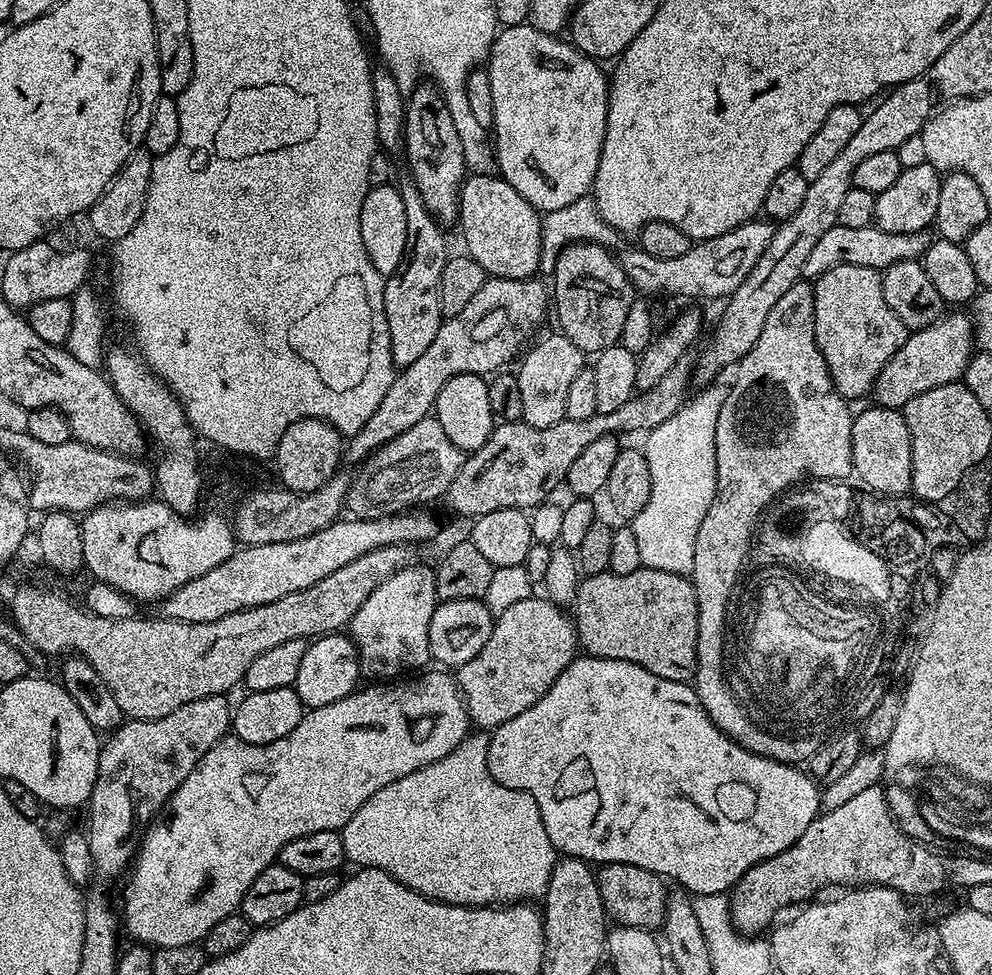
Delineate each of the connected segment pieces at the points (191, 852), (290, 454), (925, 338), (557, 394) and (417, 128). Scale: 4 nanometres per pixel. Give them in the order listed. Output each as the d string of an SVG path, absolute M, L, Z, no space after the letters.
M425 671L403 682L376 682L371 685L373 688L360 686L346 698L338 698L338 702L330 702L330 706L318 706L305 711L302 722L298 722L298 726L294 726L294 730L290 730L288 735L286 741L288 756L268 756L267 747L242 742L235 734L229 734L214 746L210 746L210 750L206 750L196 769L184 779L182 786L178 786L178 790L174 790L167 804L156 815L156 819L144 829L140 849L136 851L136 859L132 861L126 876L128 885L124 888L123 931L127 935L129 932L136 939L133 941L137 945L147 946L153 950L200 944L216 923L222 922L222 918L233 915L239 909L240 903L244 901L246 890L250 890L250 885L254 883L254 878L258 878L262 870L279 861L280 851L282 846L286 846L286 842L294 842L294 838L302 838L306 834L318 834L322 830L334 832L344 828L346 822L350 822L350 818L358 814L360 807L378 790L382 790L382 786L390 786L390 782L398 782L398 778L406 778L406 774L414 774L414 770L422 770L422 766L430 766L430 762L438 762L438 758L446 758L446 754L454 751L464 737L469 735L468 708L464 705L464 698L460 694L460 689L456 687L455 679L449 673L448 676L444 673L447 671L432 671Z
M302 418L286 426L286 434L282 434L282 442L278 442L274 453L279 483L291 492L316 492L336 475L342 464L345 447L338 429L324 420Z
M949 311L928 328L915 329L904 339L903 346L886 362L876 379L874 397L879 407L902 410L910 398L918 398L918 394L926 394L926 390L934 390L934 386L950 384L963 377L974 354L974 325L971 315L964 313L963 316L960 312L963 311Z
M553 330L549 336L542 336L519 357L520 368L515 369L522 394L520 420L535 428L554 426L559 420L564 419L568 387L578 375L578 370L586 366L586 353L578 350L578 346L574 346L574 342L570 342L570 338L566 338L563 332Z
M435 86L424 87L413 88L407 97L402 152L408 155L408 168L412 171L410 180L416 184L426 210L440 222L455 221L460 215L460 186L466 179L462 142L458 142L458 130L454 130L454 118L450 118L450 110L440 89Z

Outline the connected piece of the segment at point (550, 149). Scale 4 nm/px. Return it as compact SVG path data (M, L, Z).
M531 23L515 24L509 28L501 27L496 33L496 40L492 44L492 51L488 53L486 61L486 71L490 78L490 90L494 93L494 118L492 119L491 131L494 133L494 147L496 149L496 166L499 175L526 202L530 202L541 213L562 210L562 206L570 206L570 202L578 202L578 198L589 195L592 191L592 183L598 174L598 158L602 150L602 142L606 134L606 118L608 117L608 89L610 87L609 77L604 76L604 72L599 63L593 60L591 56L585 56L579 52L567 39L551 32L543 32L532 27Z

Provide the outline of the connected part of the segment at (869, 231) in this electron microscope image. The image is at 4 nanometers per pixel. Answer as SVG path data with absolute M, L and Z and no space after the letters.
M835 224L822 239L810 250L806 257L806 266L803 275L808 278L820 276L826 270L834 266L866 266L883 270L894 266L894 262L906 262L907 260L920 260L928 249L930 236L927 231L915 232L914 234L890 234L886 230L875 226L842 226Z

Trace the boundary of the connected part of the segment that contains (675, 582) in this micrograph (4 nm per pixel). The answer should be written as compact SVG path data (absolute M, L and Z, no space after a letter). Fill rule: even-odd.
M641 567L634 574L602 574L585 576L577 587L574 601L574 623L579 647L589 656L614 658L641 664L650 674L670 682L688 682L696 675L698 650L698 602L691 579L666 570Z

